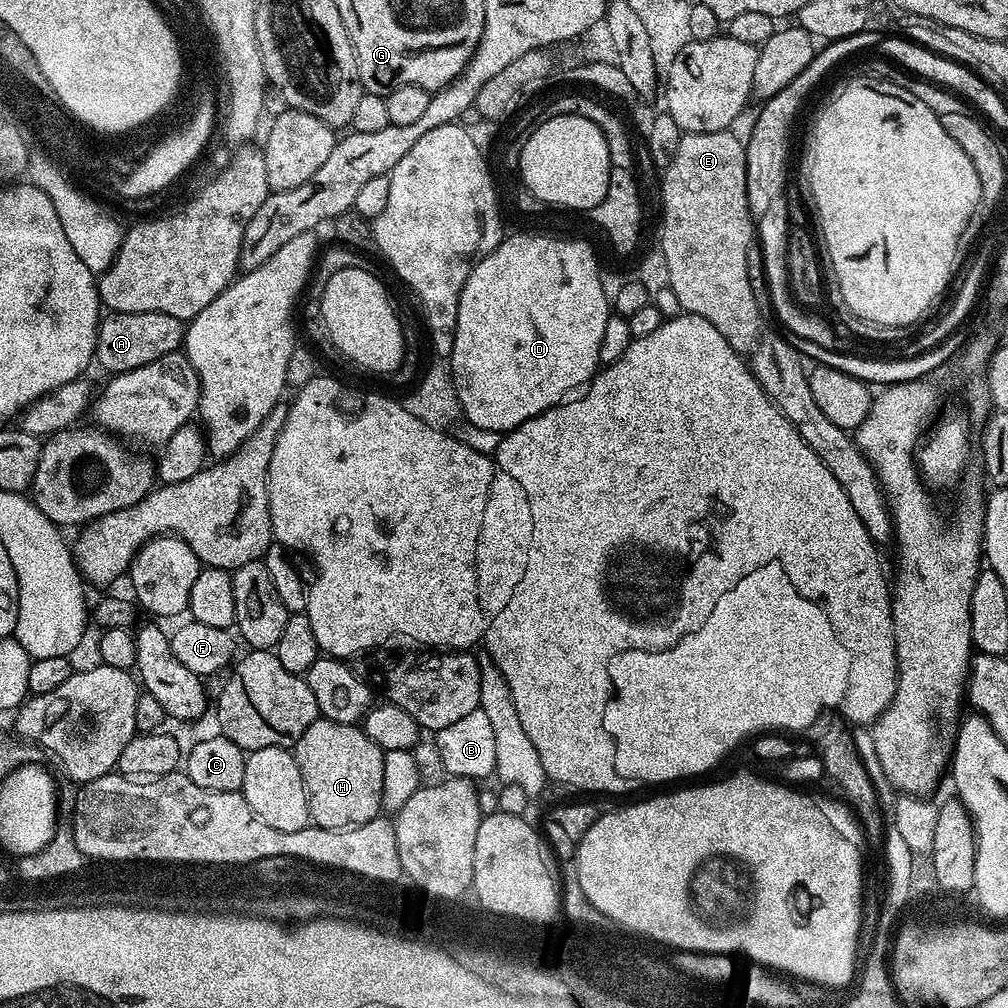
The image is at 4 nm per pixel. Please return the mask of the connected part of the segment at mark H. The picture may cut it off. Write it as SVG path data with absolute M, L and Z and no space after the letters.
M318 718L298 738L294 755L308 795L308 814L318 828L356 828L382 812L384 751L365 734L363 727Z

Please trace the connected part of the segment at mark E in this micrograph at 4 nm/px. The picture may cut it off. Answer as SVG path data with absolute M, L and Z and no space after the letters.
M725 130L722 132L689 132L681 135L678 142L678 154L674 154L674 162L670 162L670 166L663 169L662 172L664 181L660 184L660 204L664 207L664 217L660 220L658 250L666 258L668 287L674 290L681 309L689 316L706 318L706 322L710 322L710 326L714 326L714 330L718 330L718 334L722 334L722 338L726 338L726 342L734 351L751 354L756 351L756 346L762 339L762 333L760 333L762 313L757 303L754 302L754 293L750 288L750 279L747 274L747 251L754 245L754 221L752 211L748 209L748 195L746 194L746 154L744 153L746 144L741 137L739 140L734 133L735 131Z

